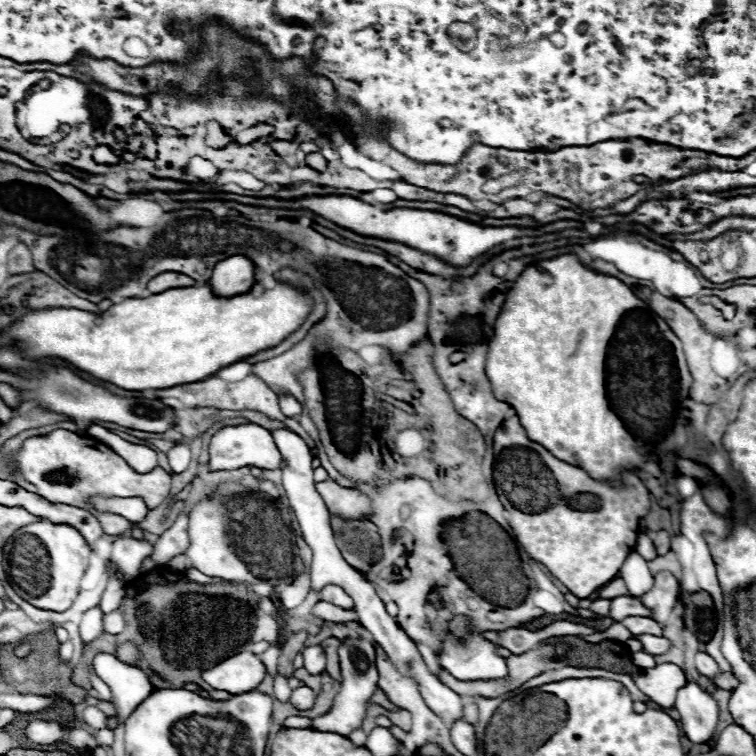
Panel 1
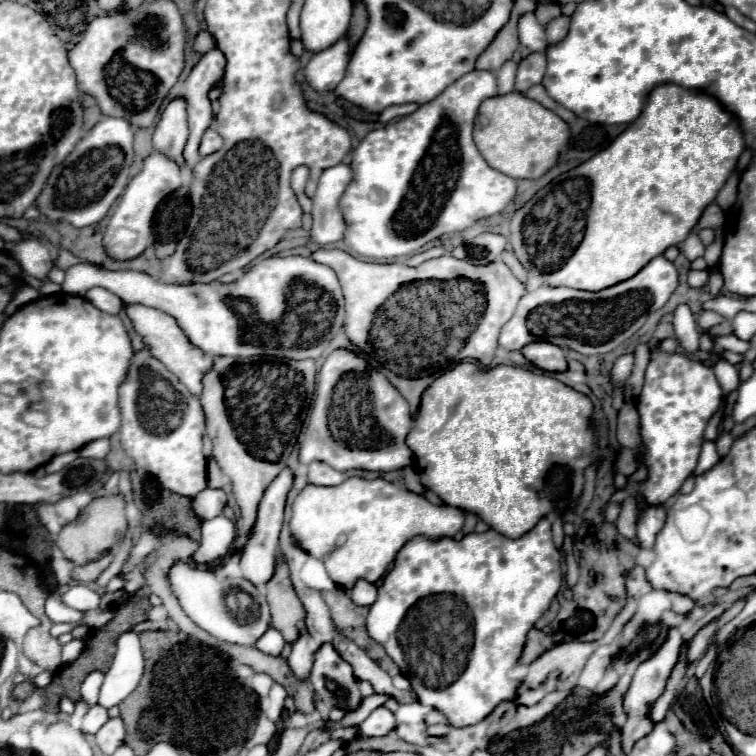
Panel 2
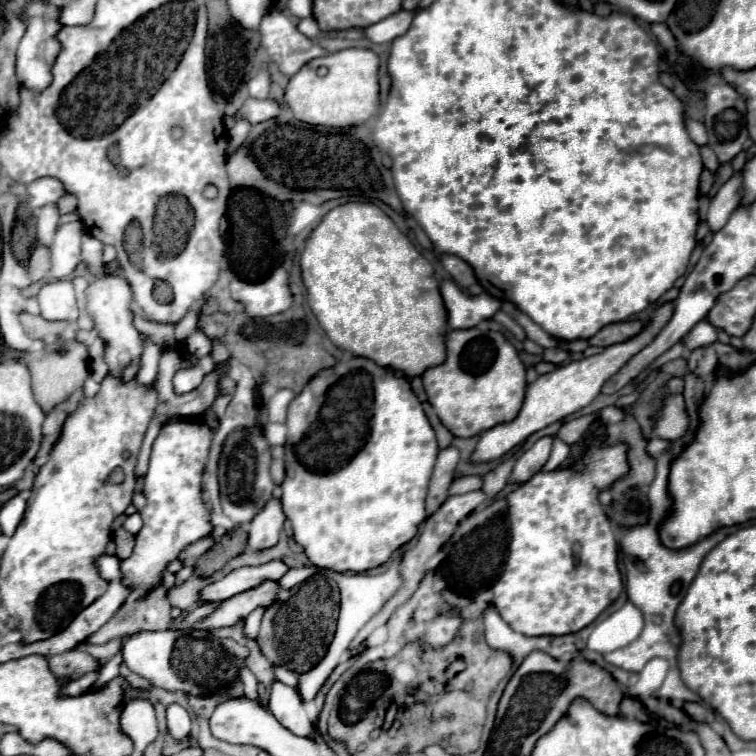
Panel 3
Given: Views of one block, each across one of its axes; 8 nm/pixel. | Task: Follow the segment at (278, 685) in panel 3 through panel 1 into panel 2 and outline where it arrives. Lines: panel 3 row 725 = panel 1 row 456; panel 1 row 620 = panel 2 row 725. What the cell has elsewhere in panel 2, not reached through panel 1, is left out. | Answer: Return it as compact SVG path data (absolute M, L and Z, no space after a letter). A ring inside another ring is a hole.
M378 706L360 726L358 726L358 732L360 736L386 736L388 732L392 732L396 726L396 716L384 708L384 706Z

